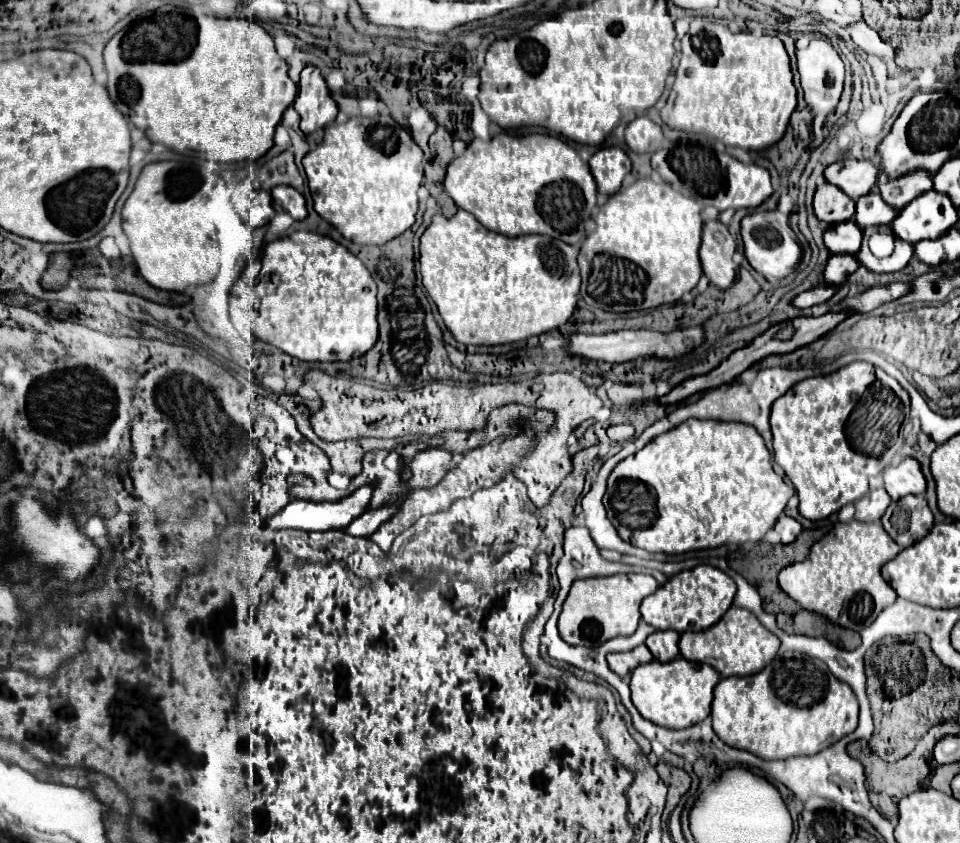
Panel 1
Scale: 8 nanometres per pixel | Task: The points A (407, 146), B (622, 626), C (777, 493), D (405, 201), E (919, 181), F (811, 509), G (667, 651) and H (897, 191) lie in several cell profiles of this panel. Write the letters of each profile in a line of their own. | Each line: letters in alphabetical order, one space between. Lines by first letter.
A D
B
C
E H
F
G

